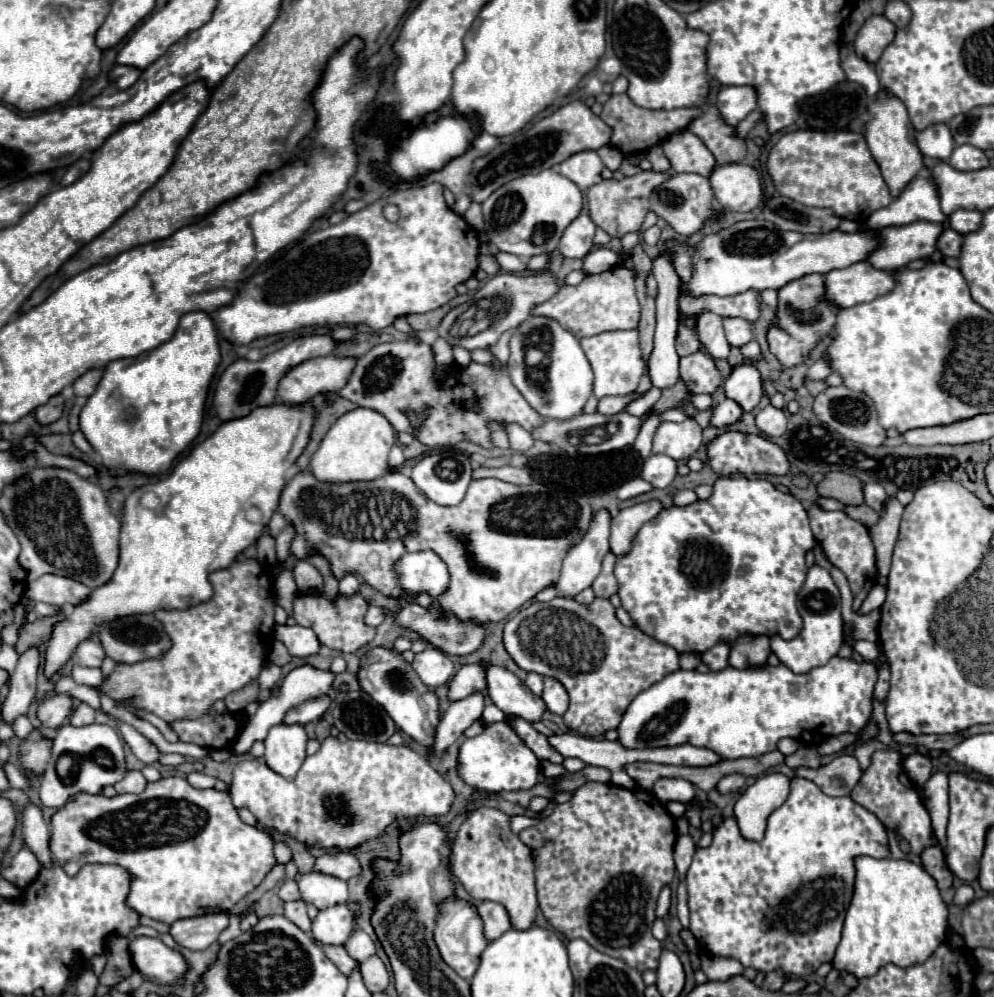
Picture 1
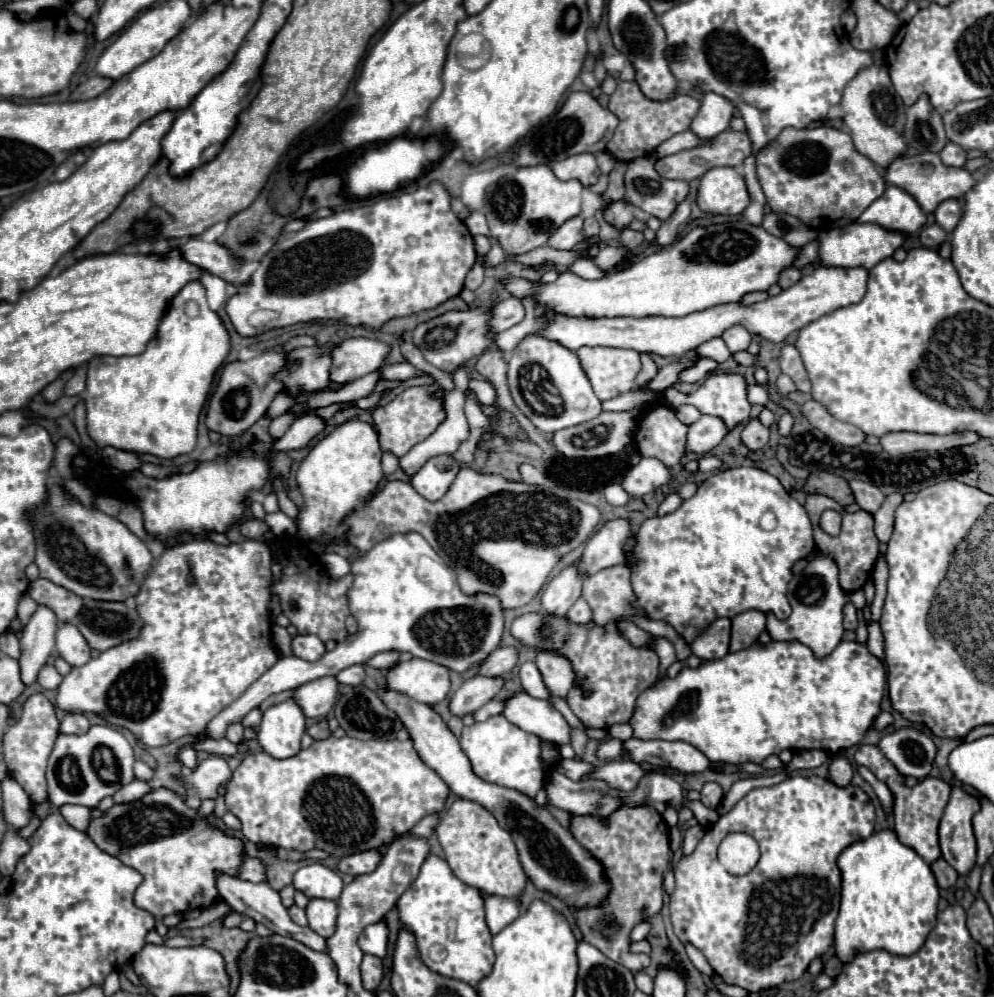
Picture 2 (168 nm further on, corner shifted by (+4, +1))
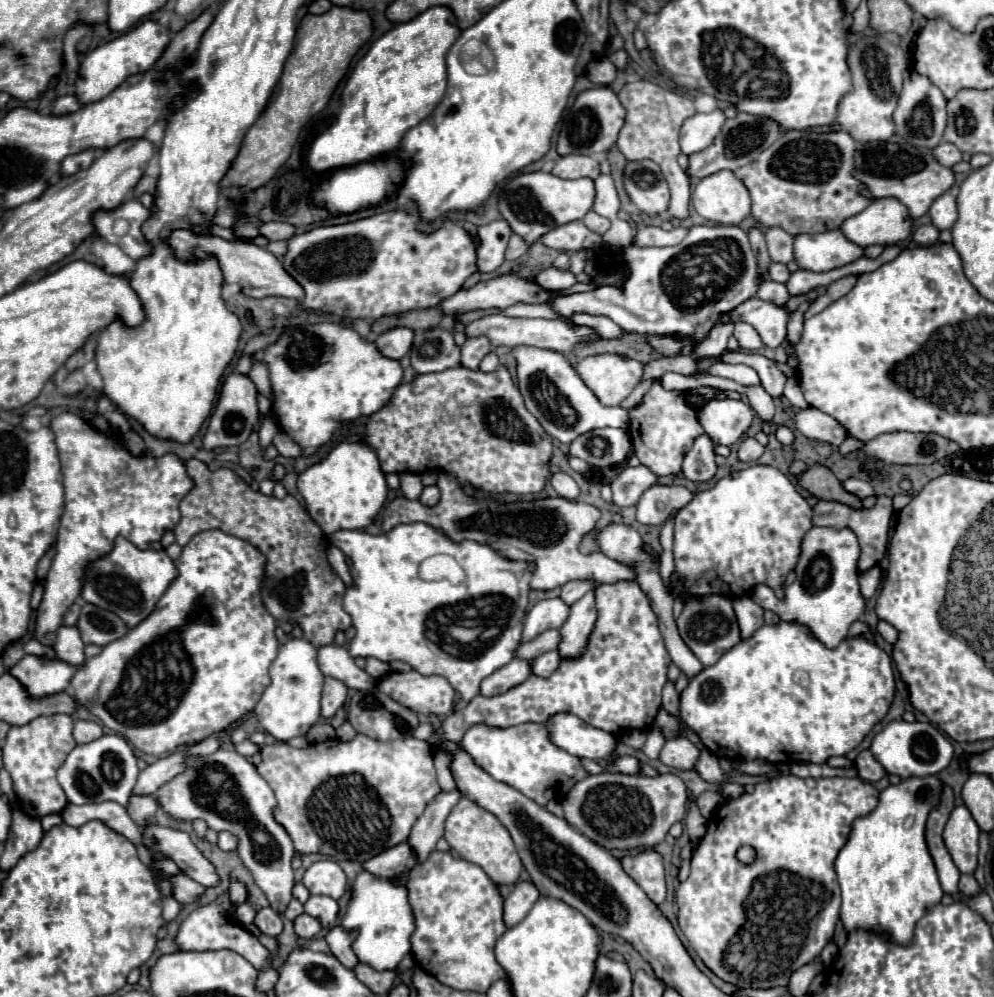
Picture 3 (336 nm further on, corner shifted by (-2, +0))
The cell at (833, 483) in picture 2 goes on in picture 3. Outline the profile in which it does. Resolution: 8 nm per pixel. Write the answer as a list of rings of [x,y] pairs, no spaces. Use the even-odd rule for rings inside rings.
[[[813,466],[813,468],[809,468],[805,474],[799,476],[799,484],[809,494],[813,494],[815,498],[835,500],[835,502],[847,504],[851,508],[861,508],[861,500],[855,498],[853,494],[849,494],[847,490],[843,490],[841,482],[825,466]]]

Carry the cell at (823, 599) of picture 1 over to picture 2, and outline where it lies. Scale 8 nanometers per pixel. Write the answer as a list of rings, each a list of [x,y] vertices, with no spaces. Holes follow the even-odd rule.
[[[817,551],[817,555],[807,561],[807,567],[789,581],[787,599],[793,609],[787,619],[781,621],[773,613],[767,613],[767,631],[771,639],[797,639],[803,645],[811,647],[817,657],[827,657],[843,637],[843,607],[849,603],[849,593],[839,585],[839,569],[835,559],[823,551]]]

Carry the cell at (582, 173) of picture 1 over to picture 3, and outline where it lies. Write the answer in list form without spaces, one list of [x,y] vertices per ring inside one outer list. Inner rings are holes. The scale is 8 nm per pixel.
[[[569,154],[559,158],[559,162],[553,168],[553,174],[559,178],[591,178],[595,180],[599,172],[599,162],[591,156],[581,156],[581,154]]]

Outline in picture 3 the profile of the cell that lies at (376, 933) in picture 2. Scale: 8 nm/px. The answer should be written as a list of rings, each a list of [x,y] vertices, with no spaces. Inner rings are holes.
[[[361,872],[353,884],[353,898],[343,914],[345,928],[357,928],[359,936],[353,942],[357,958],[377,970],[395,970],[403,956],[411,952],[409,936],[415,930],[411,906],[407,902],[407,888],[393,886],[389,878],[379,878],[369,872]]]

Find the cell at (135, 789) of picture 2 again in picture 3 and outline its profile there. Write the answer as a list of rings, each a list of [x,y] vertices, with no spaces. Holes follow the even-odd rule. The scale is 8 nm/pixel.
[[[131,794],[129,804],[127,804],[127,812],[135,824],[143,826],[145,822],[149,822],[155,816],[155,810],[157,810],[157,802],[153,796]]]

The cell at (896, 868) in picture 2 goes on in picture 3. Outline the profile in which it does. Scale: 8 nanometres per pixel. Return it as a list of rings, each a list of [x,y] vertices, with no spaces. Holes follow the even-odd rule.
[[[937,776],[907,778],[901,784],[883,790],[879,794],[879,806],[869,816],[855,820],[849,840],[839,850],[839,856],[835,860],[835,872],[843,896],[841,922],[845,926],[845,932],[851,932],[855,928],[879,930],[879,934],[891,934],[891,942],[909,946],[919,918],[923,918],[923,914],[927,914],[927,910],[931,910],[931,906],[939,904],[939,900],[943,898],[939,876],[925,844],[925,820],[939,802],[941,786],[943,782]]]

